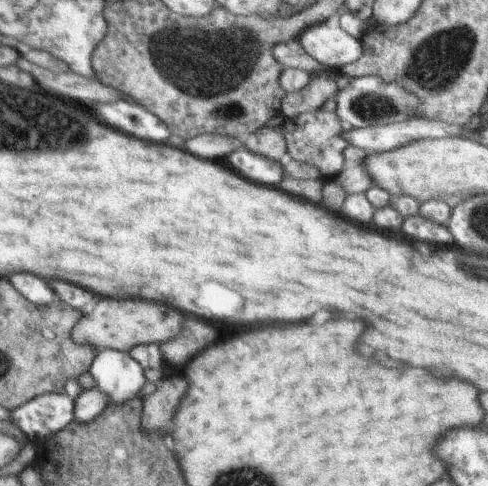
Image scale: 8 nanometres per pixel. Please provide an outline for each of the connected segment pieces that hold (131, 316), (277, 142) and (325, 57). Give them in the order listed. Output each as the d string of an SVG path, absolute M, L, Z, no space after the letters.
M128 298L128 300L100 300L89 314L83 314L80 321L73 328L73 338L78 343L92 345L99 352L102 349L112 349L120 352L128 352L137 345L150 343L165 343L176 336L184 328L184 316L164 304L148 302L140 298Z
M282 125L262 127L244 140L244 146L260 156L280 161L287 152L287 142L282 132Z
M330 22L304 29L298 42L312 58L327 67L340 69L363 55L361 41Z

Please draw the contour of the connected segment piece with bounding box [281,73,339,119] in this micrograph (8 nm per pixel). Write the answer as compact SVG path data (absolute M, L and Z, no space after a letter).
M310 75L309 83L298 92L286 93L281 102L281 114L294 118L305 112L322 109L323 104L337 94L339 88L331 75Z

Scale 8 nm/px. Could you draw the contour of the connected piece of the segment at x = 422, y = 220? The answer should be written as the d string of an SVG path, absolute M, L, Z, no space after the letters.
M420 213L405 217L401 226L402 234L410 238L432 242L432 244L452 244L454 242L451 230L443 224L422 216Z

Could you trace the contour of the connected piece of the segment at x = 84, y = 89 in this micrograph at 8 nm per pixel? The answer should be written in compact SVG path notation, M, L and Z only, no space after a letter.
M20 56L17 64L21 69L28 71L48 92L48 94L58 94L60 98L70 98L76 102L82 102L86 106L96 106L109 102L124 100L122 93L110 85L100 82L92 77L80 76L72 72L54 72L31 63Z

